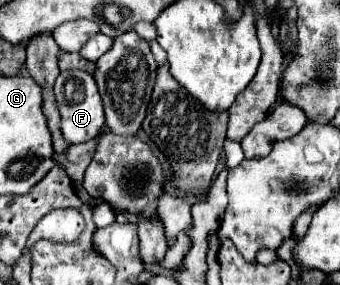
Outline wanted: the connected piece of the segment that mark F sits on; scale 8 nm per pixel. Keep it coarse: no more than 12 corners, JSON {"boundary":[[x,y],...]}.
{"boundary":[[61,71],[55,99],[69,143],[99,135],[105,113],[93,75]]}

